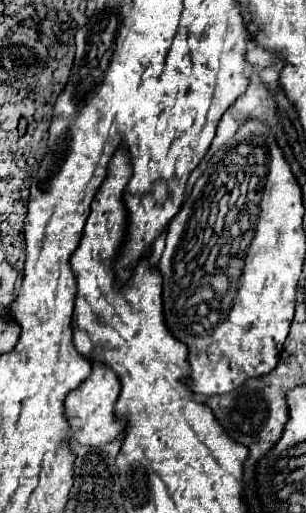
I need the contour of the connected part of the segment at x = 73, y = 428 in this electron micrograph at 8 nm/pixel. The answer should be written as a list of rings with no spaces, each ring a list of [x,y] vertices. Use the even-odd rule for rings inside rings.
[[[96,364],[92,368],[92,374],[76,390],[72,390],[66,396],[66,400],[64,400],[66,418],[70,424],[70,434],[76,442],[80,442],[84,446],[104,446],[118,436],[118,432],[122,430],[122,424],[116,422],[116,416],[114,416],[118,392],[120,392],[118,376],[110,368]]]

